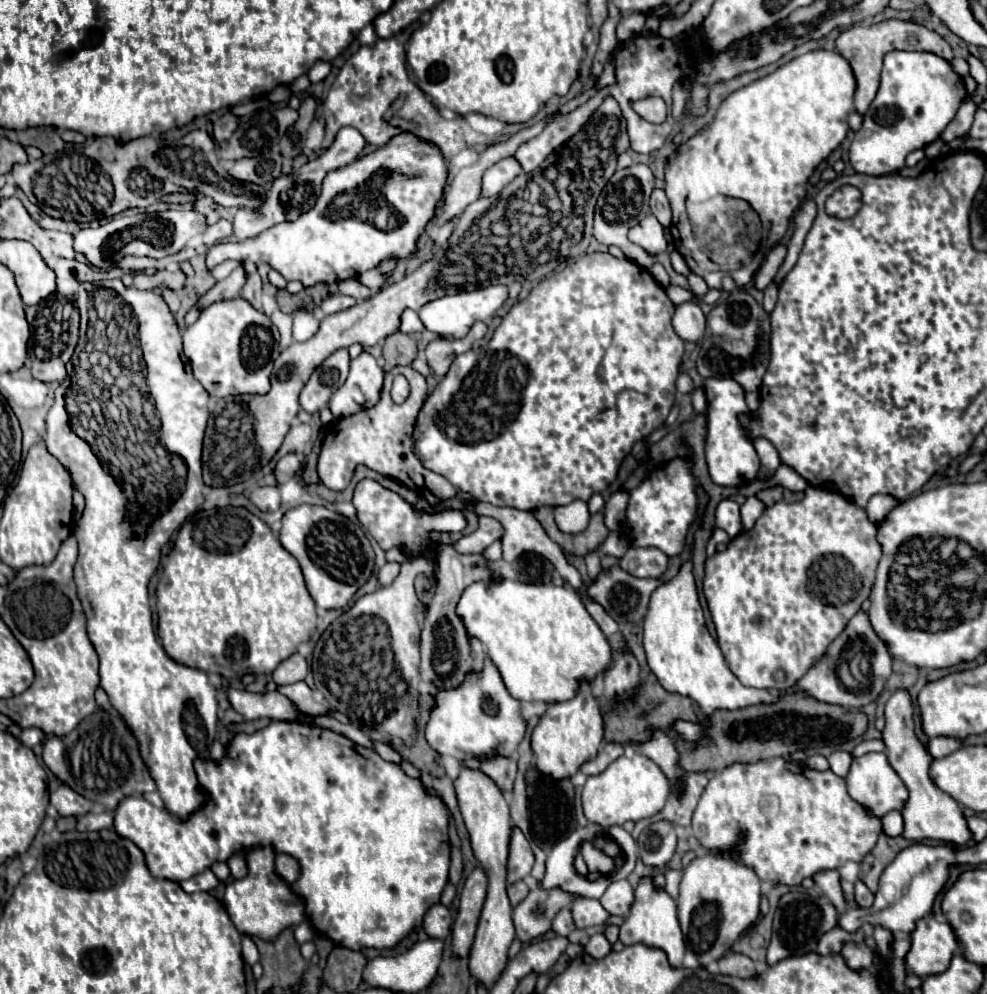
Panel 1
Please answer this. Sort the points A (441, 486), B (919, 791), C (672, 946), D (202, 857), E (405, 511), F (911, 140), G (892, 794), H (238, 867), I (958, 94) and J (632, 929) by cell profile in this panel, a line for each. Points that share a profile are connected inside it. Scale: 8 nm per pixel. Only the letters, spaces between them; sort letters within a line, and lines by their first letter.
A
B
C J
D
E
F I
G
H

